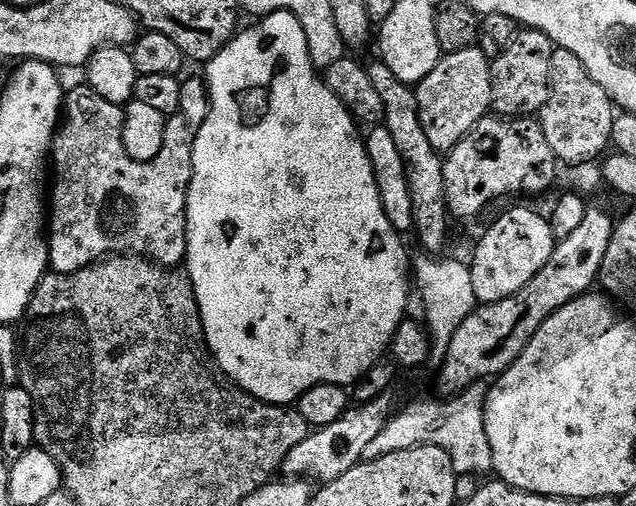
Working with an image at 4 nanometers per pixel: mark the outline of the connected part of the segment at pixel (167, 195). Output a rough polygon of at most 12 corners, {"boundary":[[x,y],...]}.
{"boundary":[[182,81],[165,146],[129,158],[124,109],[66,93],[51,144],[49,264],[187,259],[193,146]]}

